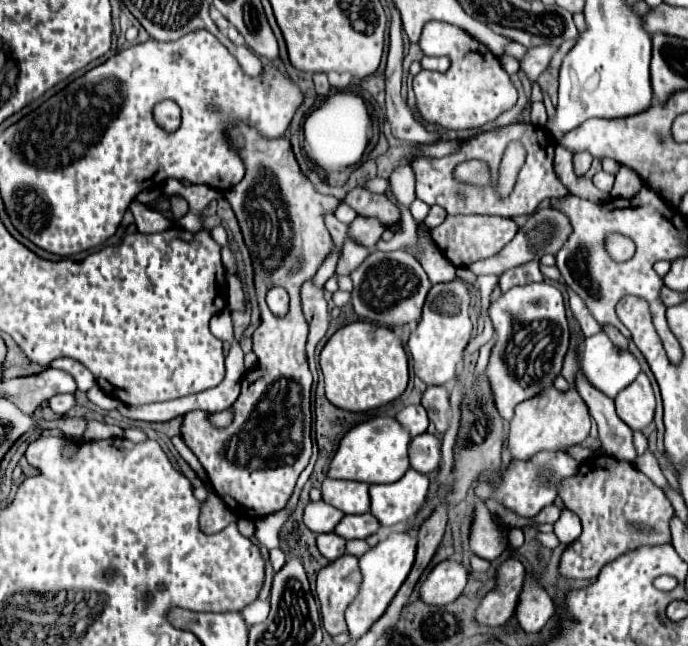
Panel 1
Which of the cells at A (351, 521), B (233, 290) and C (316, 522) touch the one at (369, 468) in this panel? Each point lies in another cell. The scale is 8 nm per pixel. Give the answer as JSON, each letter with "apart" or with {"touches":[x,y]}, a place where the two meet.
{"A":"apart","B":"apart","C":"apart"}

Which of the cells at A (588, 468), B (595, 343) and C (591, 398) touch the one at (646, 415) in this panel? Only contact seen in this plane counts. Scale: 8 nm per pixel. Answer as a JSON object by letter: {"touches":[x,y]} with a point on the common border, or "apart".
{"A":"apart","B":{"touches":[628,385]},"C":{"touches":[620,418]}}

